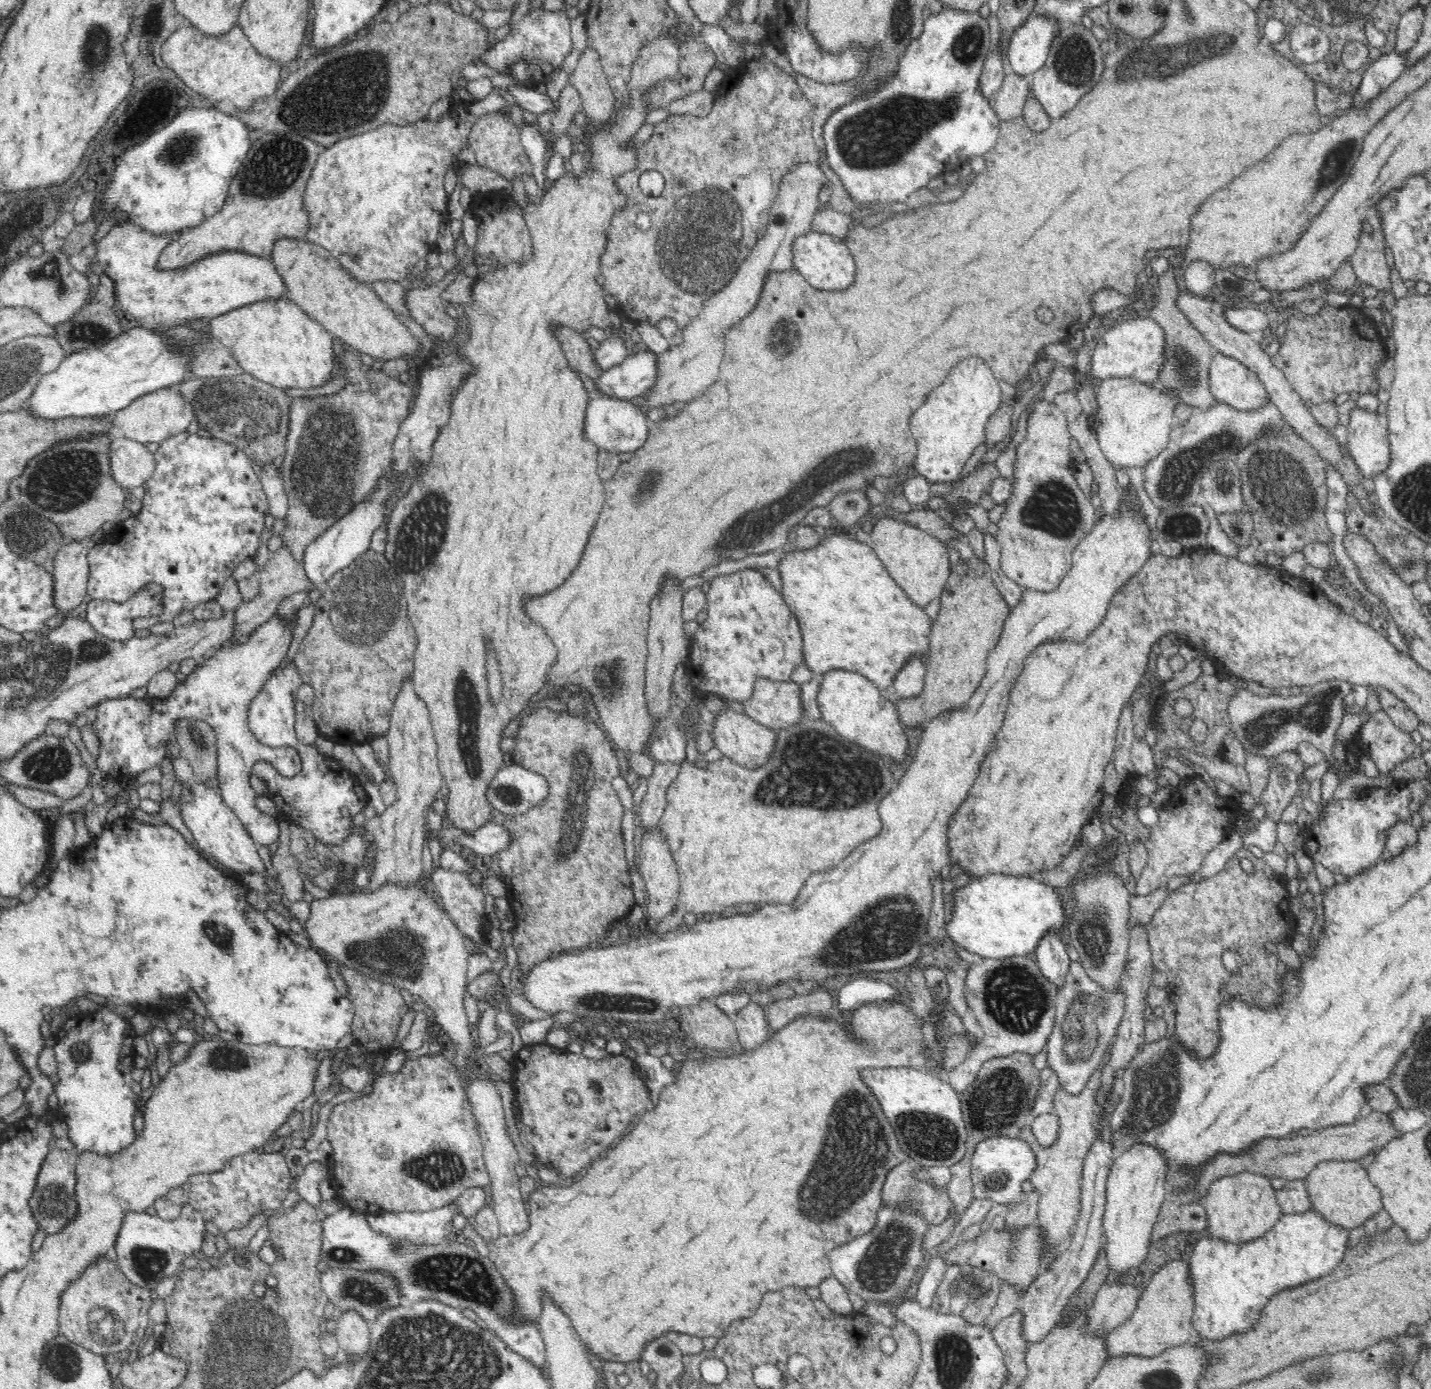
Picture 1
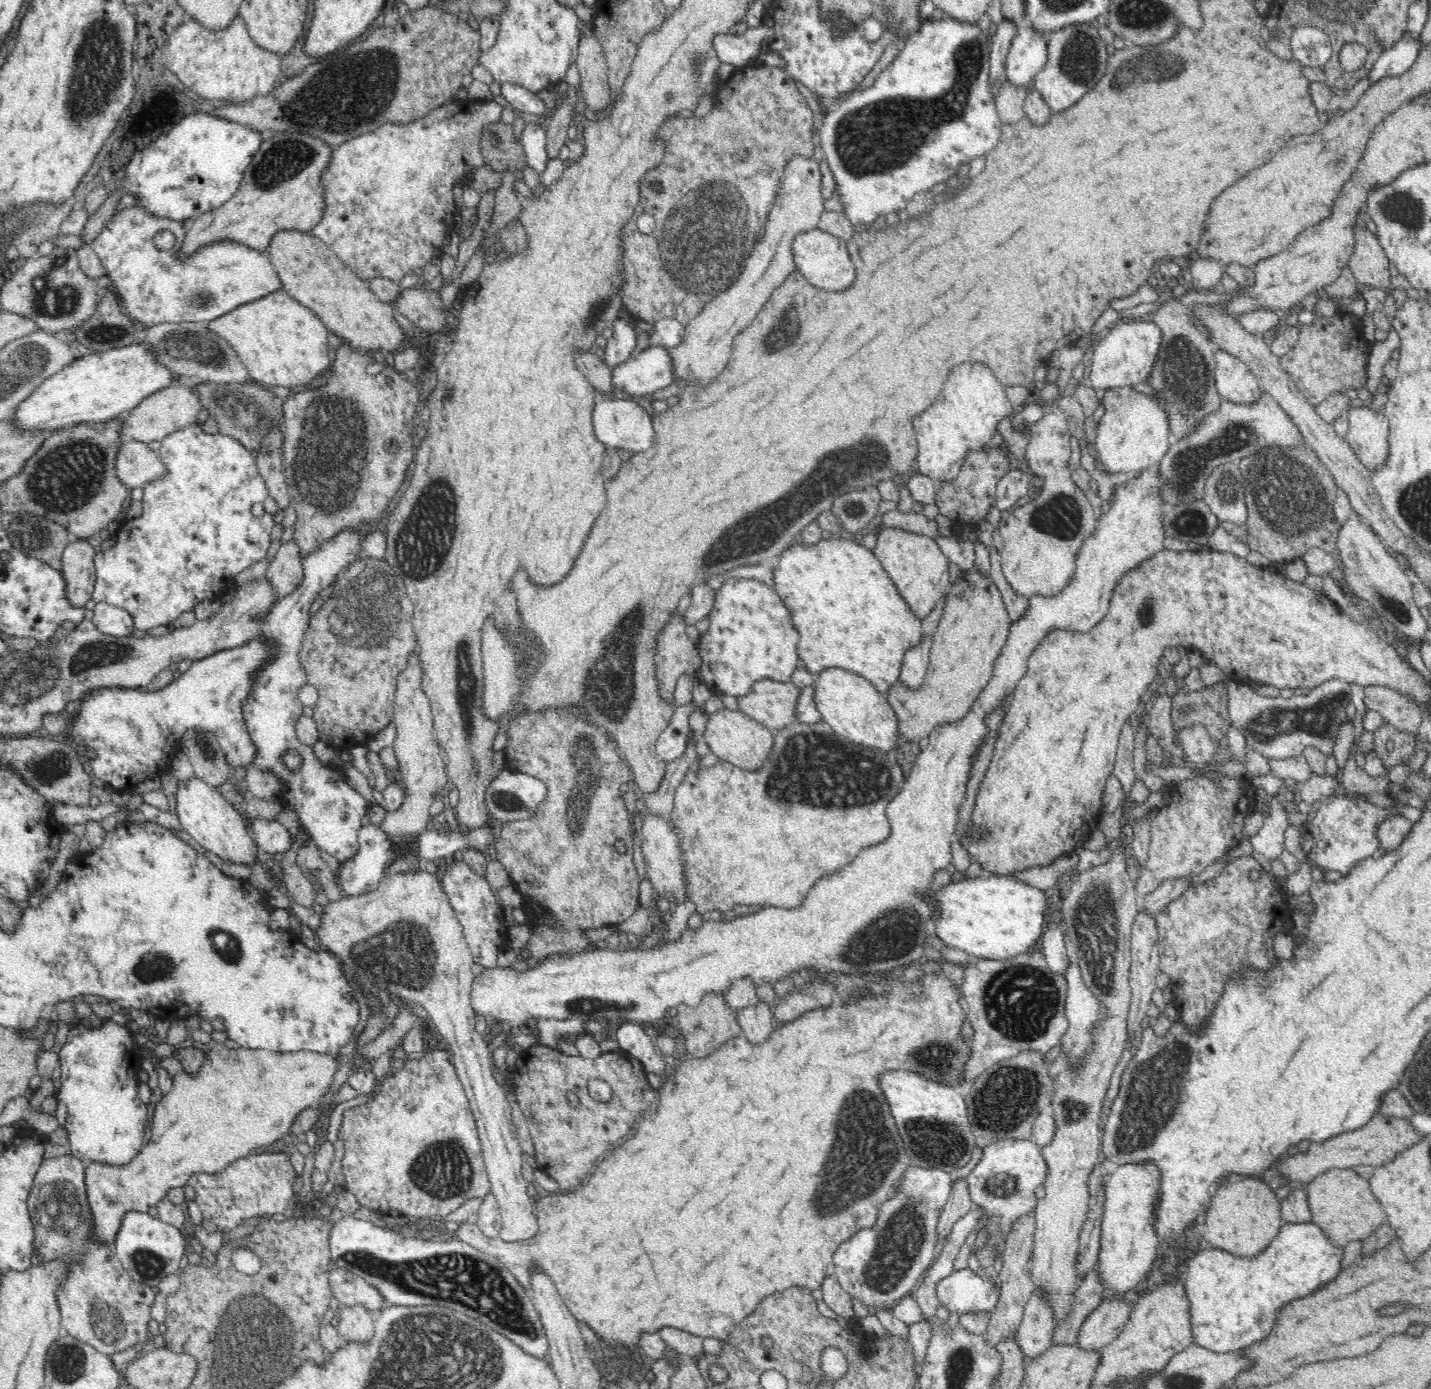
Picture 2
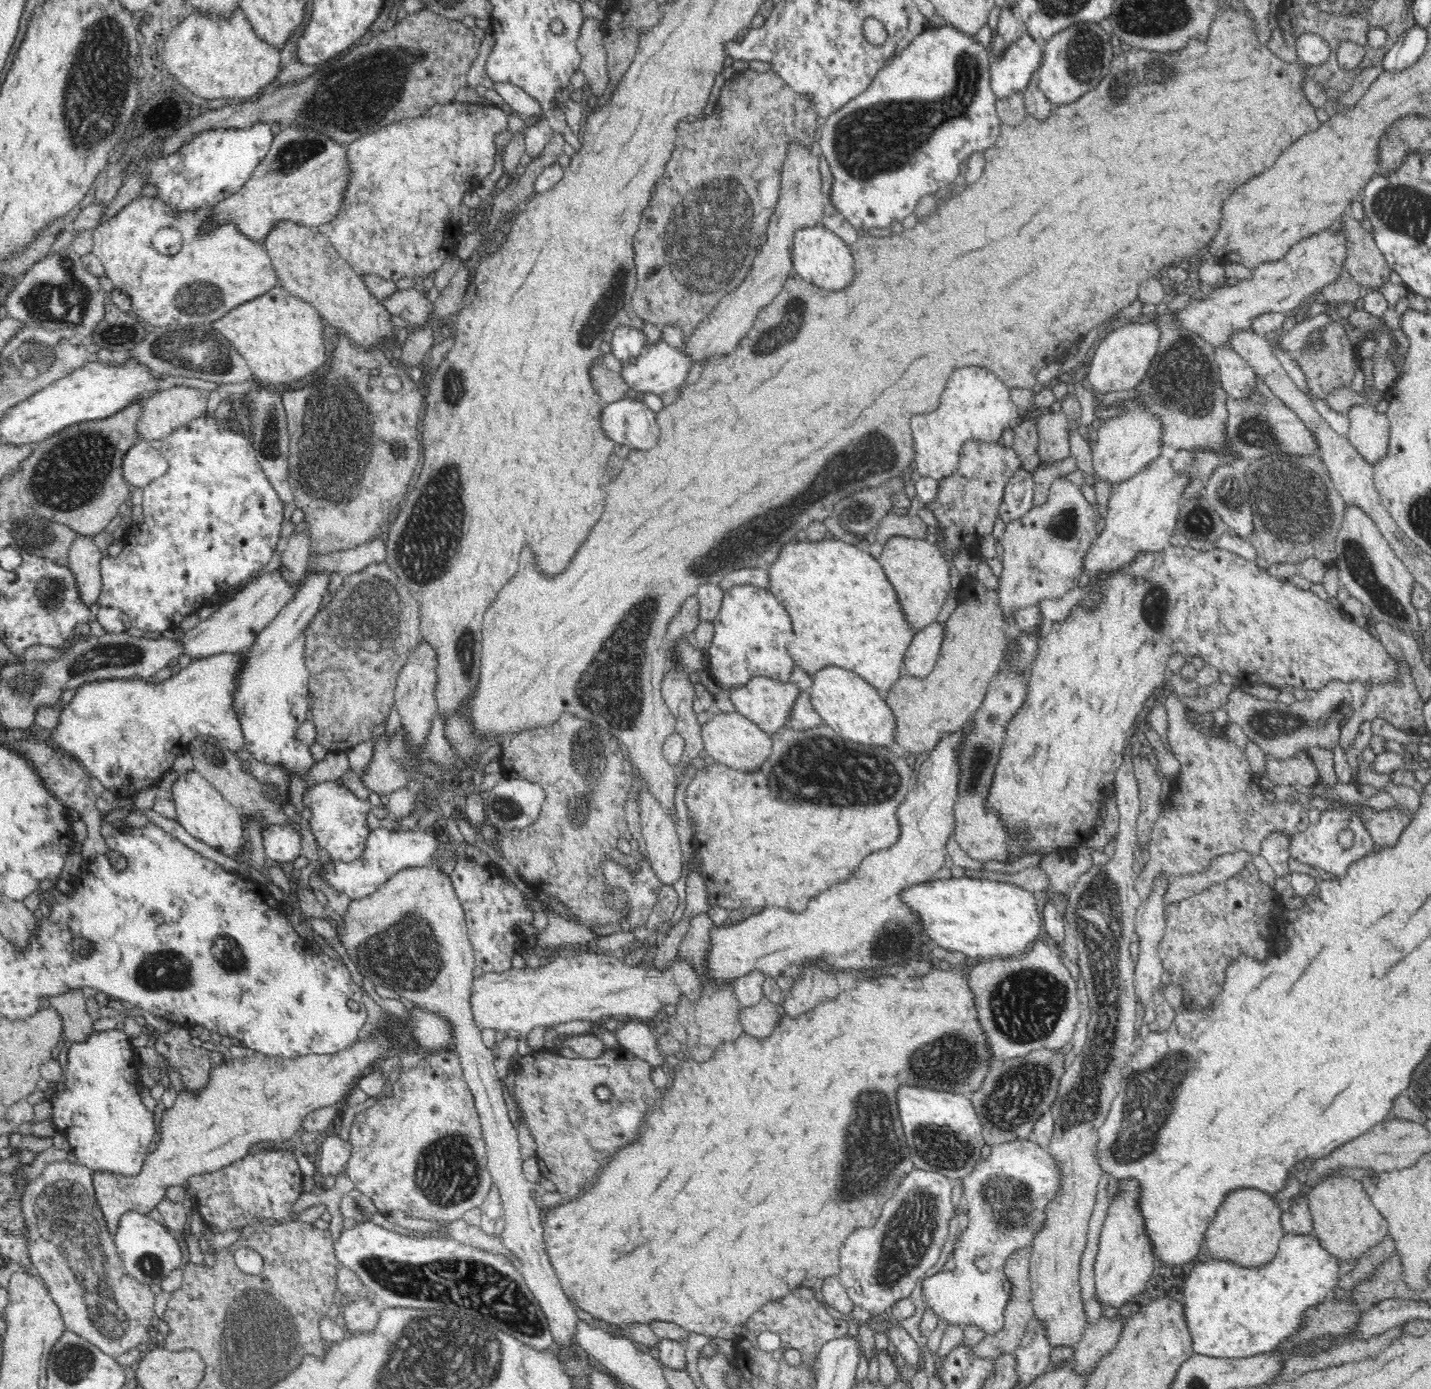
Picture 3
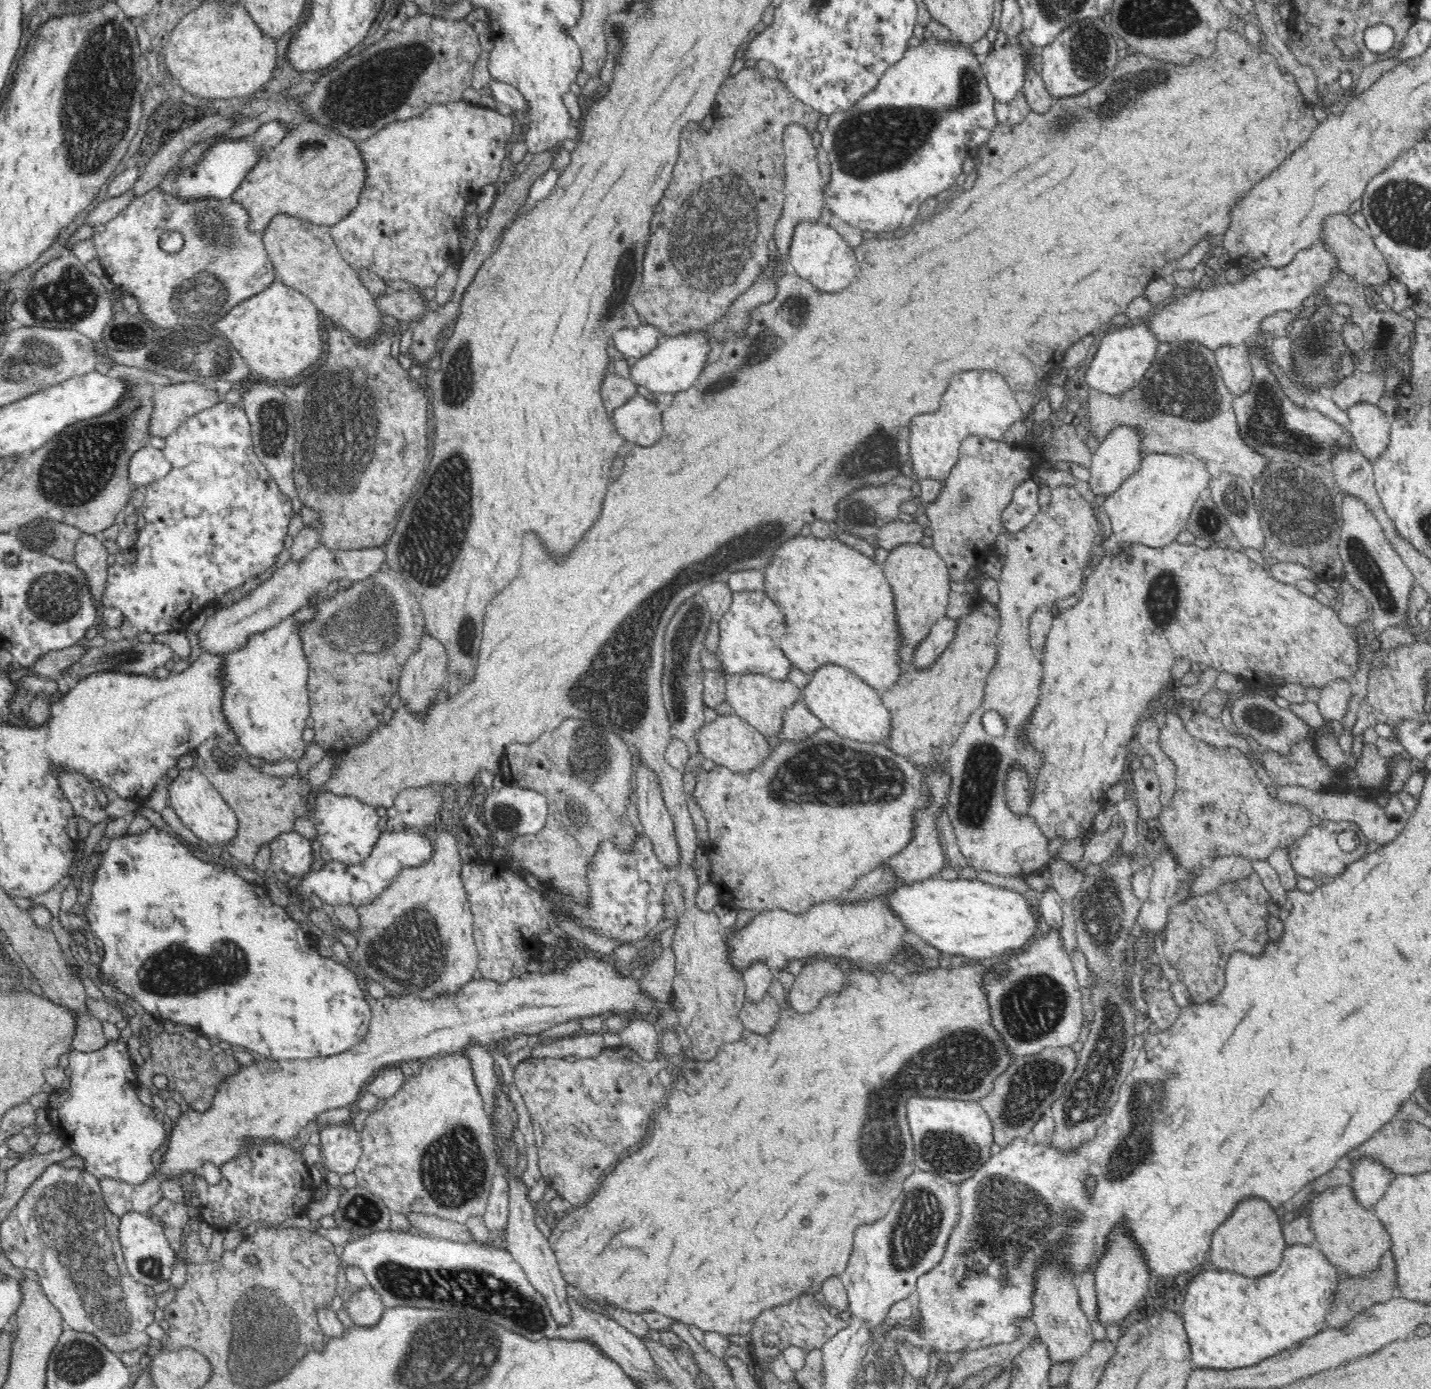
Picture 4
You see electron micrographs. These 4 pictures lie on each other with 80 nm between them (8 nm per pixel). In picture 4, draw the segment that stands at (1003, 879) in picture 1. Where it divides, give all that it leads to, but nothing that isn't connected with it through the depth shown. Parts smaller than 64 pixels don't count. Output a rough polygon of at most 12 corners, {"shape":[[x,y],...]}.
{"shape":[[980,880],[905,884],[908,933],[978,962],[1039,939],[1028,898]]}

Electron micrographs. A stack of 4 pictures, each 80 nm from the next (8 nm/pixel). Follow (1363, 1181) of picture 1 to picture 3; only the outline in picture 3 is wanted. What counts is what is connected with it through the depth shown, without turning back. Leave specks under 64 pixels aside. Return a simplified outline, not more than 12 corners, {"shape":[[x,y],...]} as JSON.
{"shape":[[1350,1177],[1309,1192],[1313,1234],[1340,1262],[1388,1234],[1370,1192]]}

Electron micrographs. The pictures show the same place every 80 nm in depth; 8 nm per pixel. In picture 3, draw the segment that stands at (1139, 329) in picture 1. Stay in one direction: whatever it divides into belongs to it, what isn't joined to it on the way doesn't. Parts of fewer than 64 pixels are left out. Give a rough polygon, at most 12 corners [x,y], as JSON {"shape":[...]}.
{"shape":[[1157,323],[1099,338],[1086,381],[1097,393],[1140,385],[1158,352]]}

